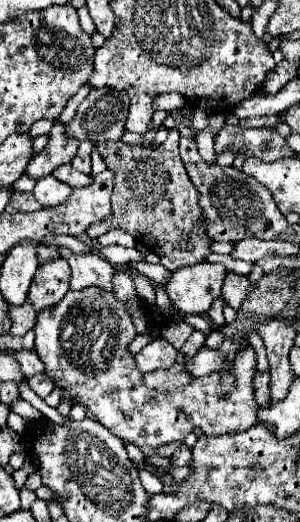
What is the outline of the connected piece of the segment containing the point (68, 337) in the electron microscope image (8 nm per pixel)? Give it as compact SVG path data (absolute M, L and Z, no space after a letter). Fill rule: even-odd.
M88 287L80 291L68 291L60 303L36 315L34 331L36 331L36 353L42 357L46 365L46 373L56 379L58 387L62 389L68 387L64 397L72 397L84 403L100 425L110 429L112 435L116 435L124 443L134 443L136 447L140 447L146 457L150 457L162 445L186 439L186 435L190 435L194 427L206 429L206 435L228 435L228 433L242 433L256 423L258 407L254 403L254 387L252 387L252 377L256 373L256 355L252 349L244 351L244 355L240 355L240 359L236 361L238 383L236 387L232 387L232 391L224 391L224 387L220 387L218 375L212 373L206 377L192 379L188 387L178 389L174 393L158 393L142 383L142 373L138 371L134 357L126 351L128 343L136 337L134 323L132 319L128 319L124 305L118 299L114 299L114 295L106 289ZM244 401L252 401L252 405L228 407Z

